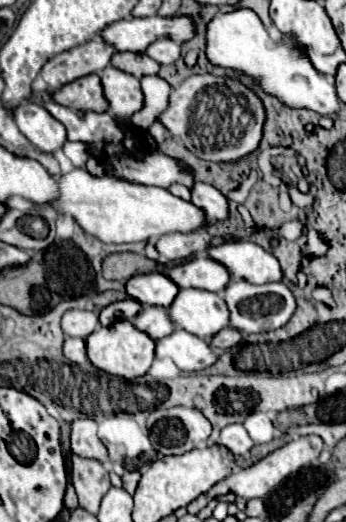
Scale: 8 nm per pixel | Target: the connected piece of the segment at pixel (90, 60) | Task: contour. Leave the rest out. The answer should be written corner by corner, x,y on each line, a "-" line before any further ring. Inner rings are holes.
88,39
88,43
76,45
48,59
40,75
50,89
58,89
74,79
80,79
94,71
102,71
102,67
110,63
112,55
114,55
112,47
106,47
106,43
102,41

